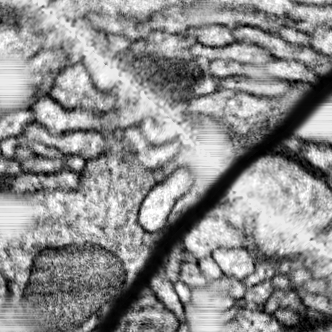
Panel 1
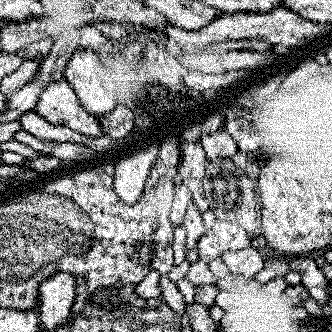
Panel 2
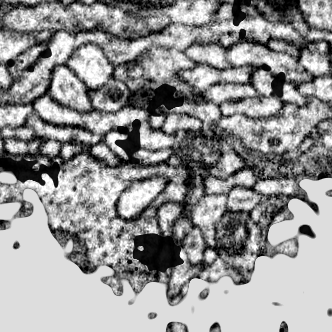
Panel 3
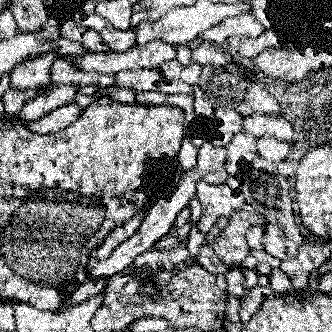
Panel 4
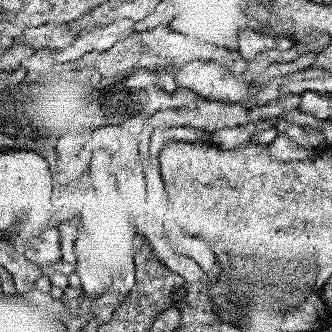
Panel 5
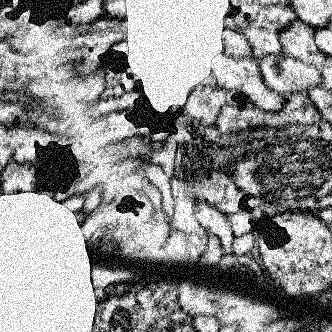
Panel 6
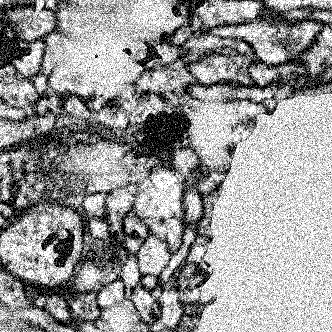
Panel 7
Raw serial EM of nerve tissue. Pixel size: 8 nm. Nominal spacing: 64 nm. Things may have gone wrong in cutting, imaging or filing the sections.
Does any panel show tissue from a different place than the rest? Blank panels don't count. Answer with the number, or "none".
none

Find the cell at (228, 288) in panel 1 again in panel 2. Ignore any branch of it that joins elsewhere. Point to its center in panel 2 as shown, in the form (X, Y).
(237, 284)

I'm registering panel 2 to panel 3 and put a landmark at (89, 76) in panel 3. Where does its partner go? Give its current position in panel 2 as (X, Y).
(86, 92)

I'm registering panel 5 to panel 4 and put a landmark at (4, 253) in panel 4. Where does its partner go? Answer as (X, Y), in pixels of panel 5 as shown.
(310, 287)

